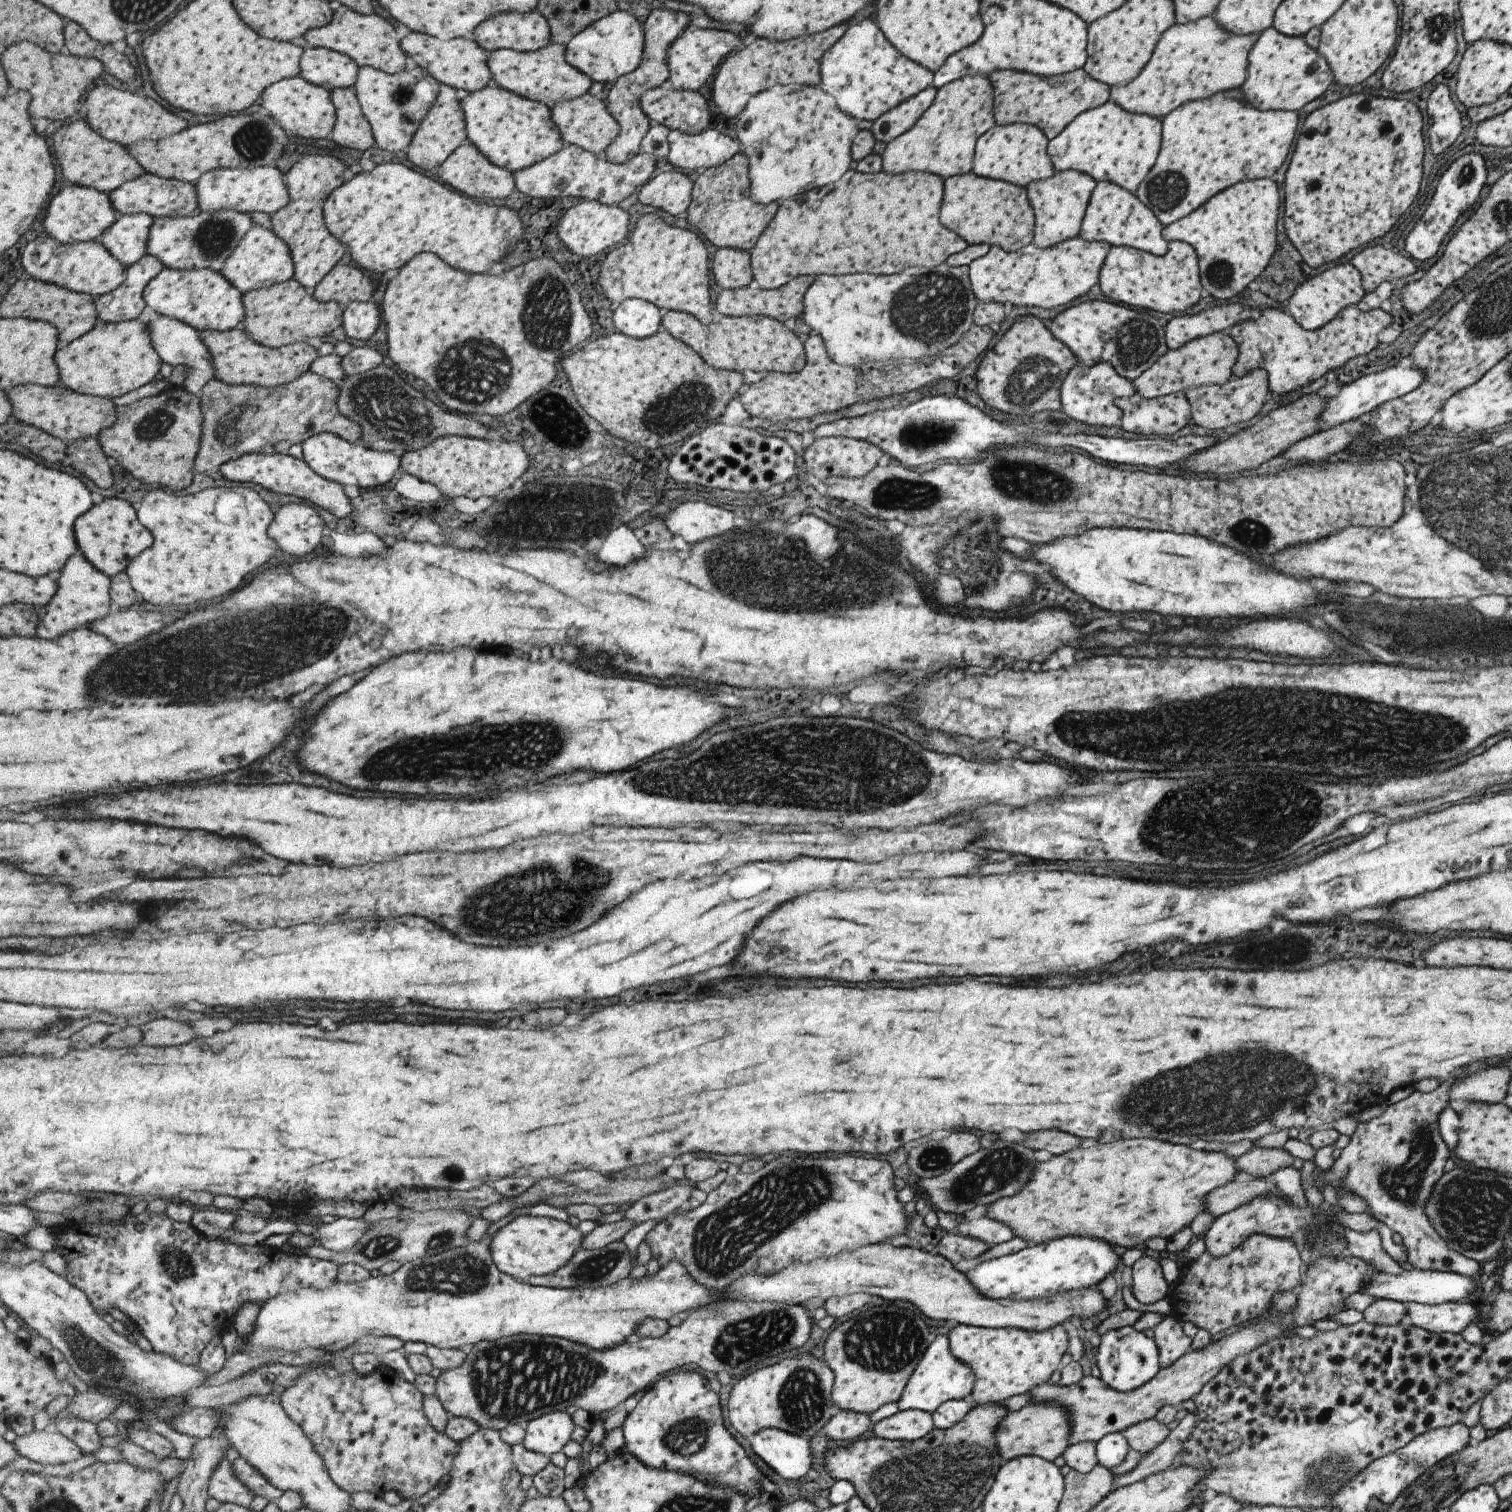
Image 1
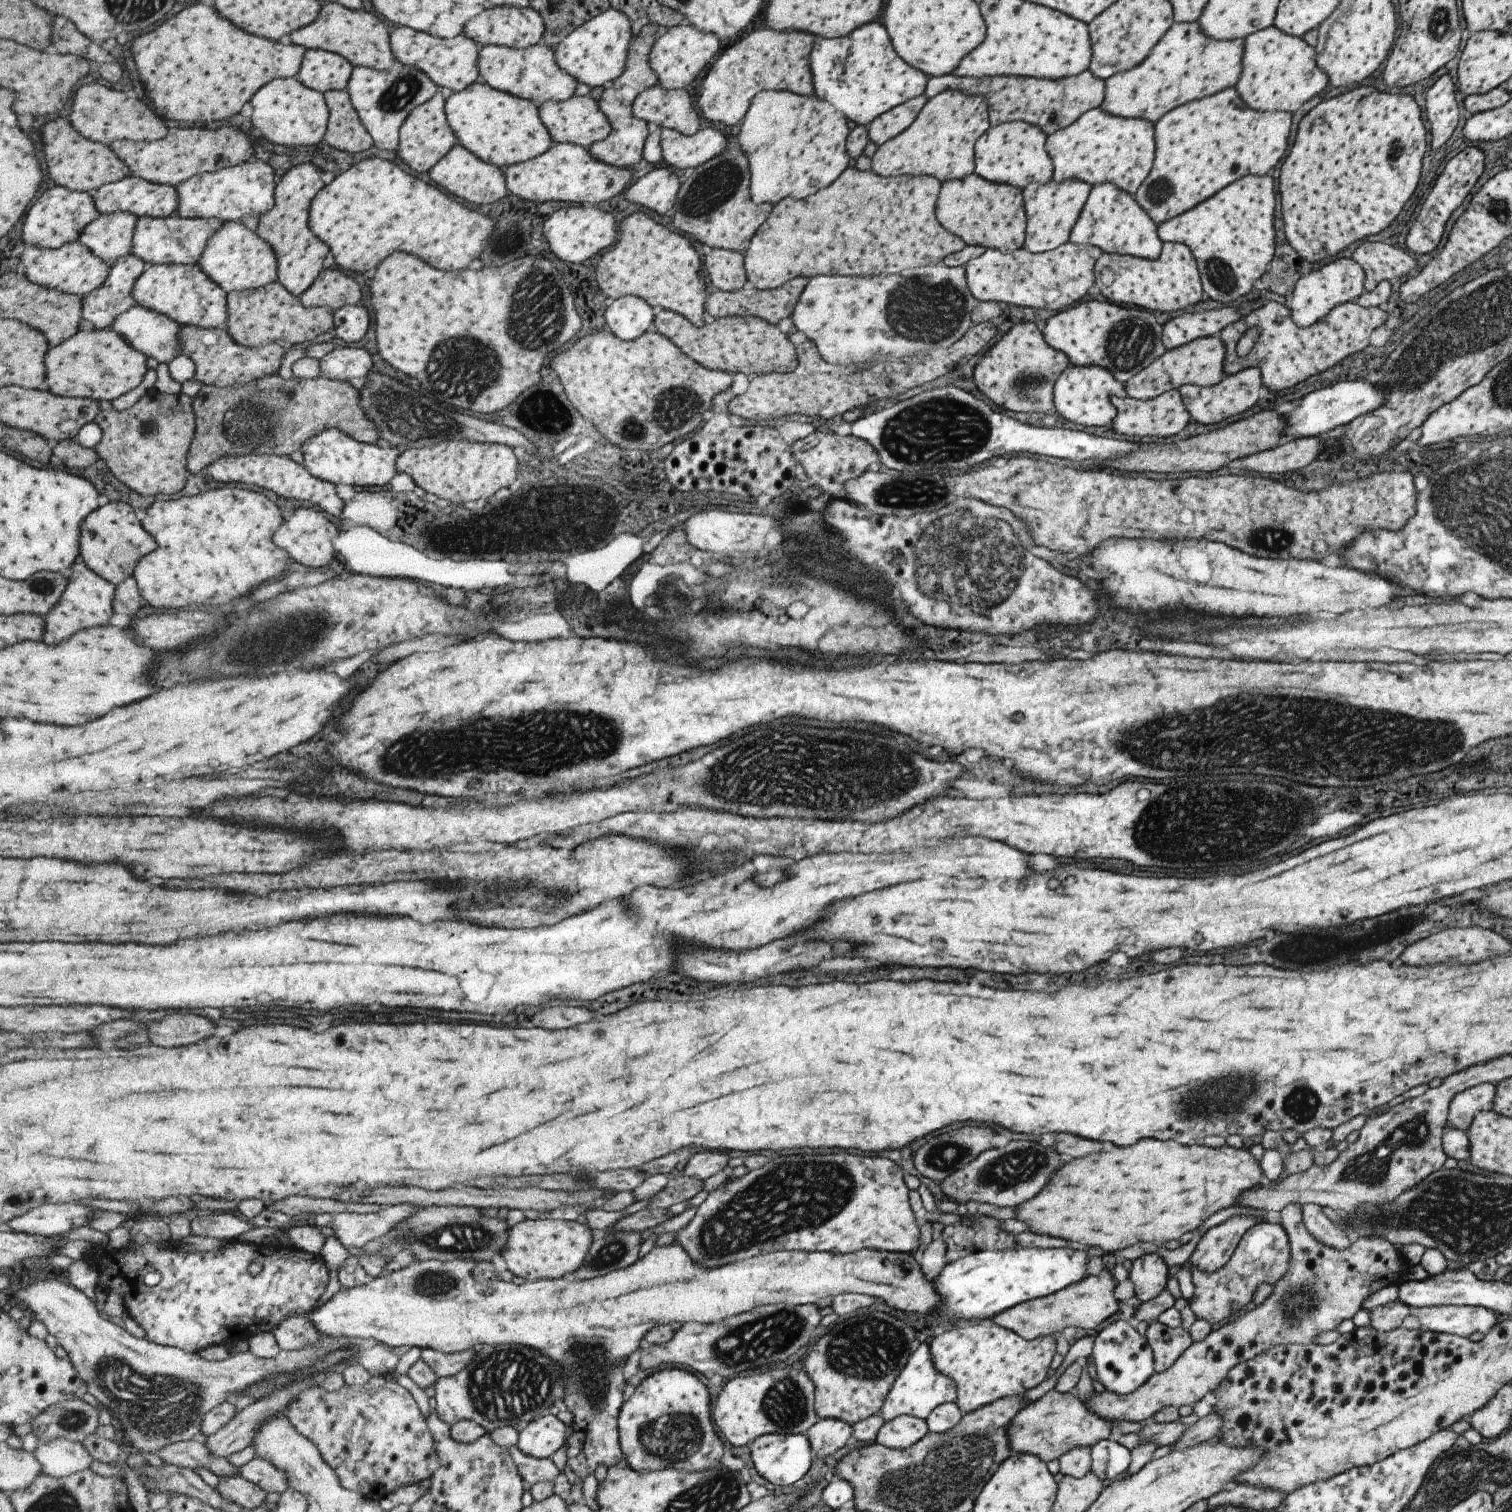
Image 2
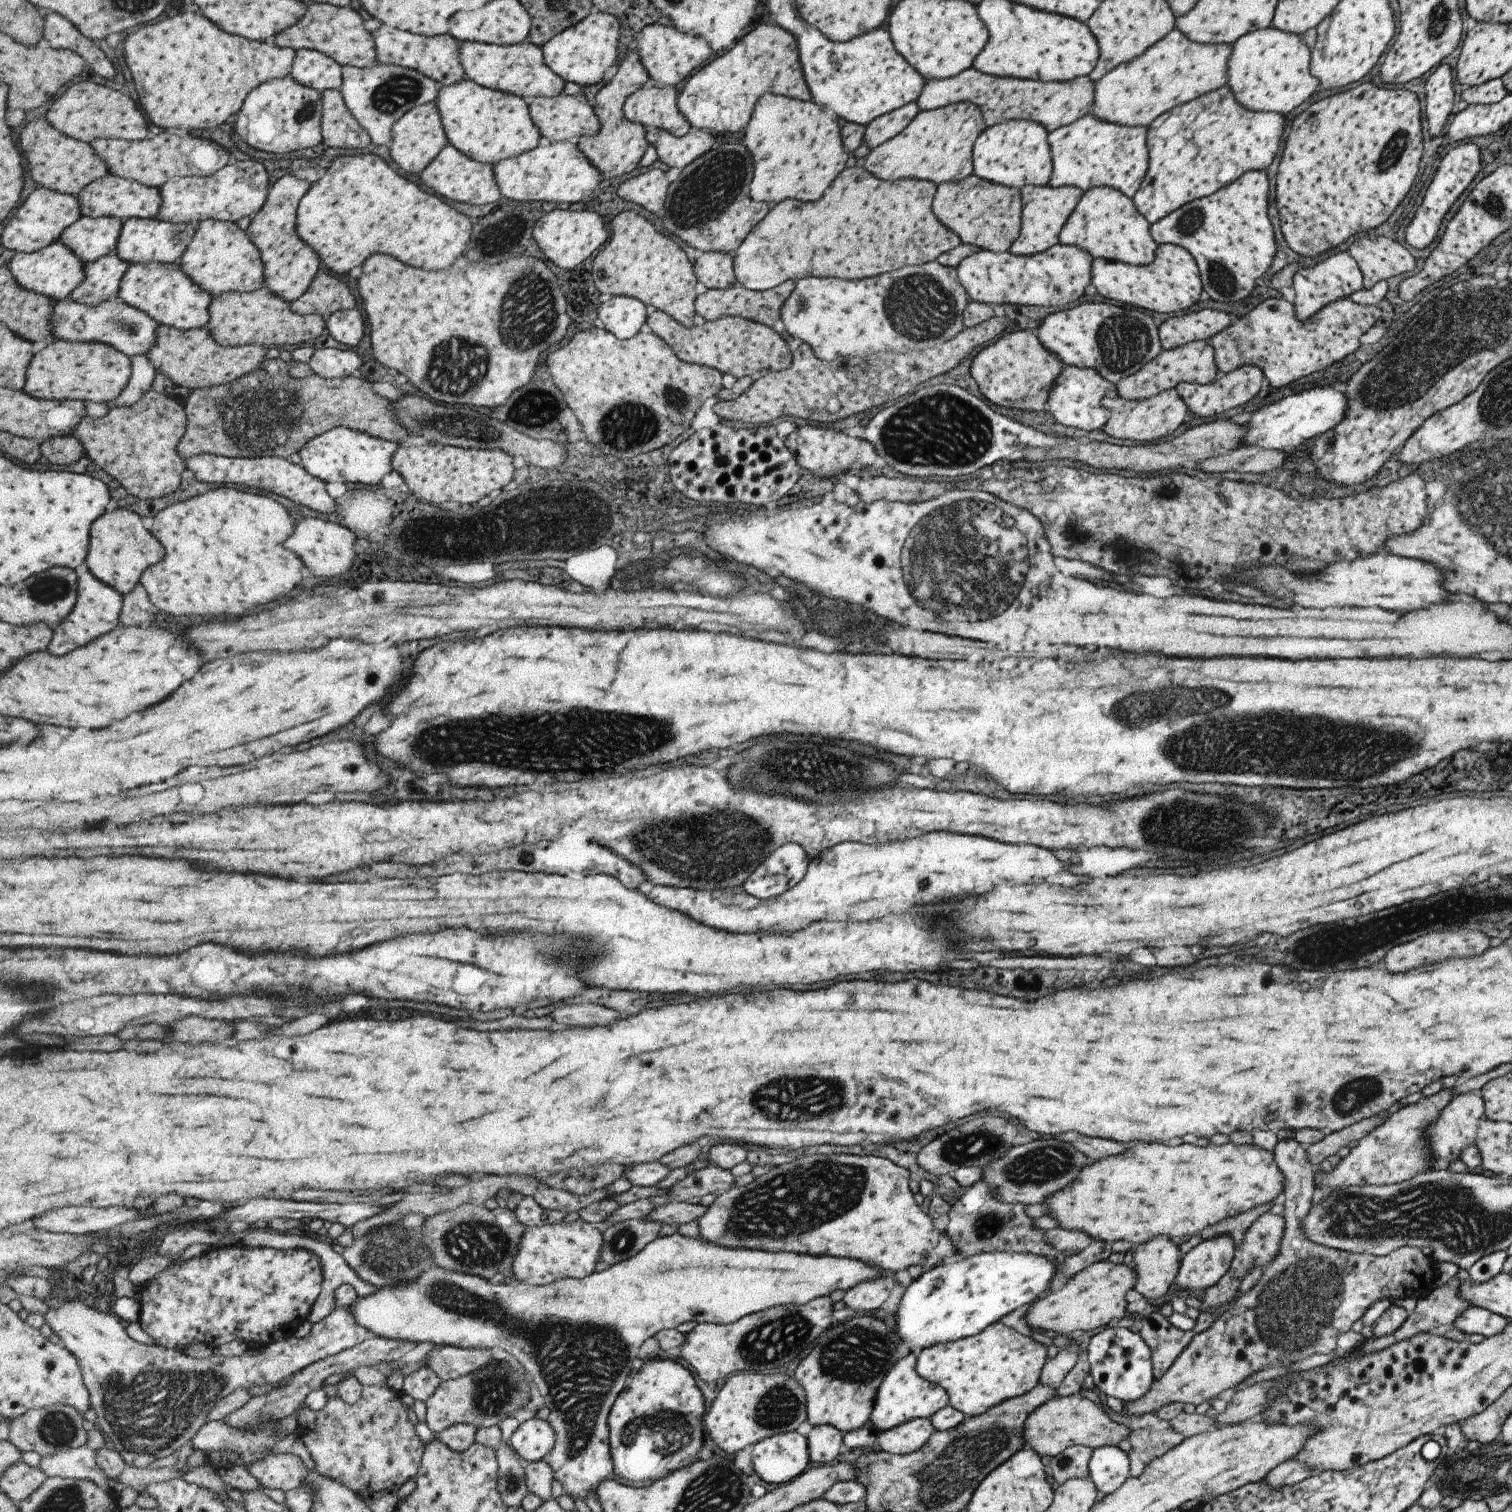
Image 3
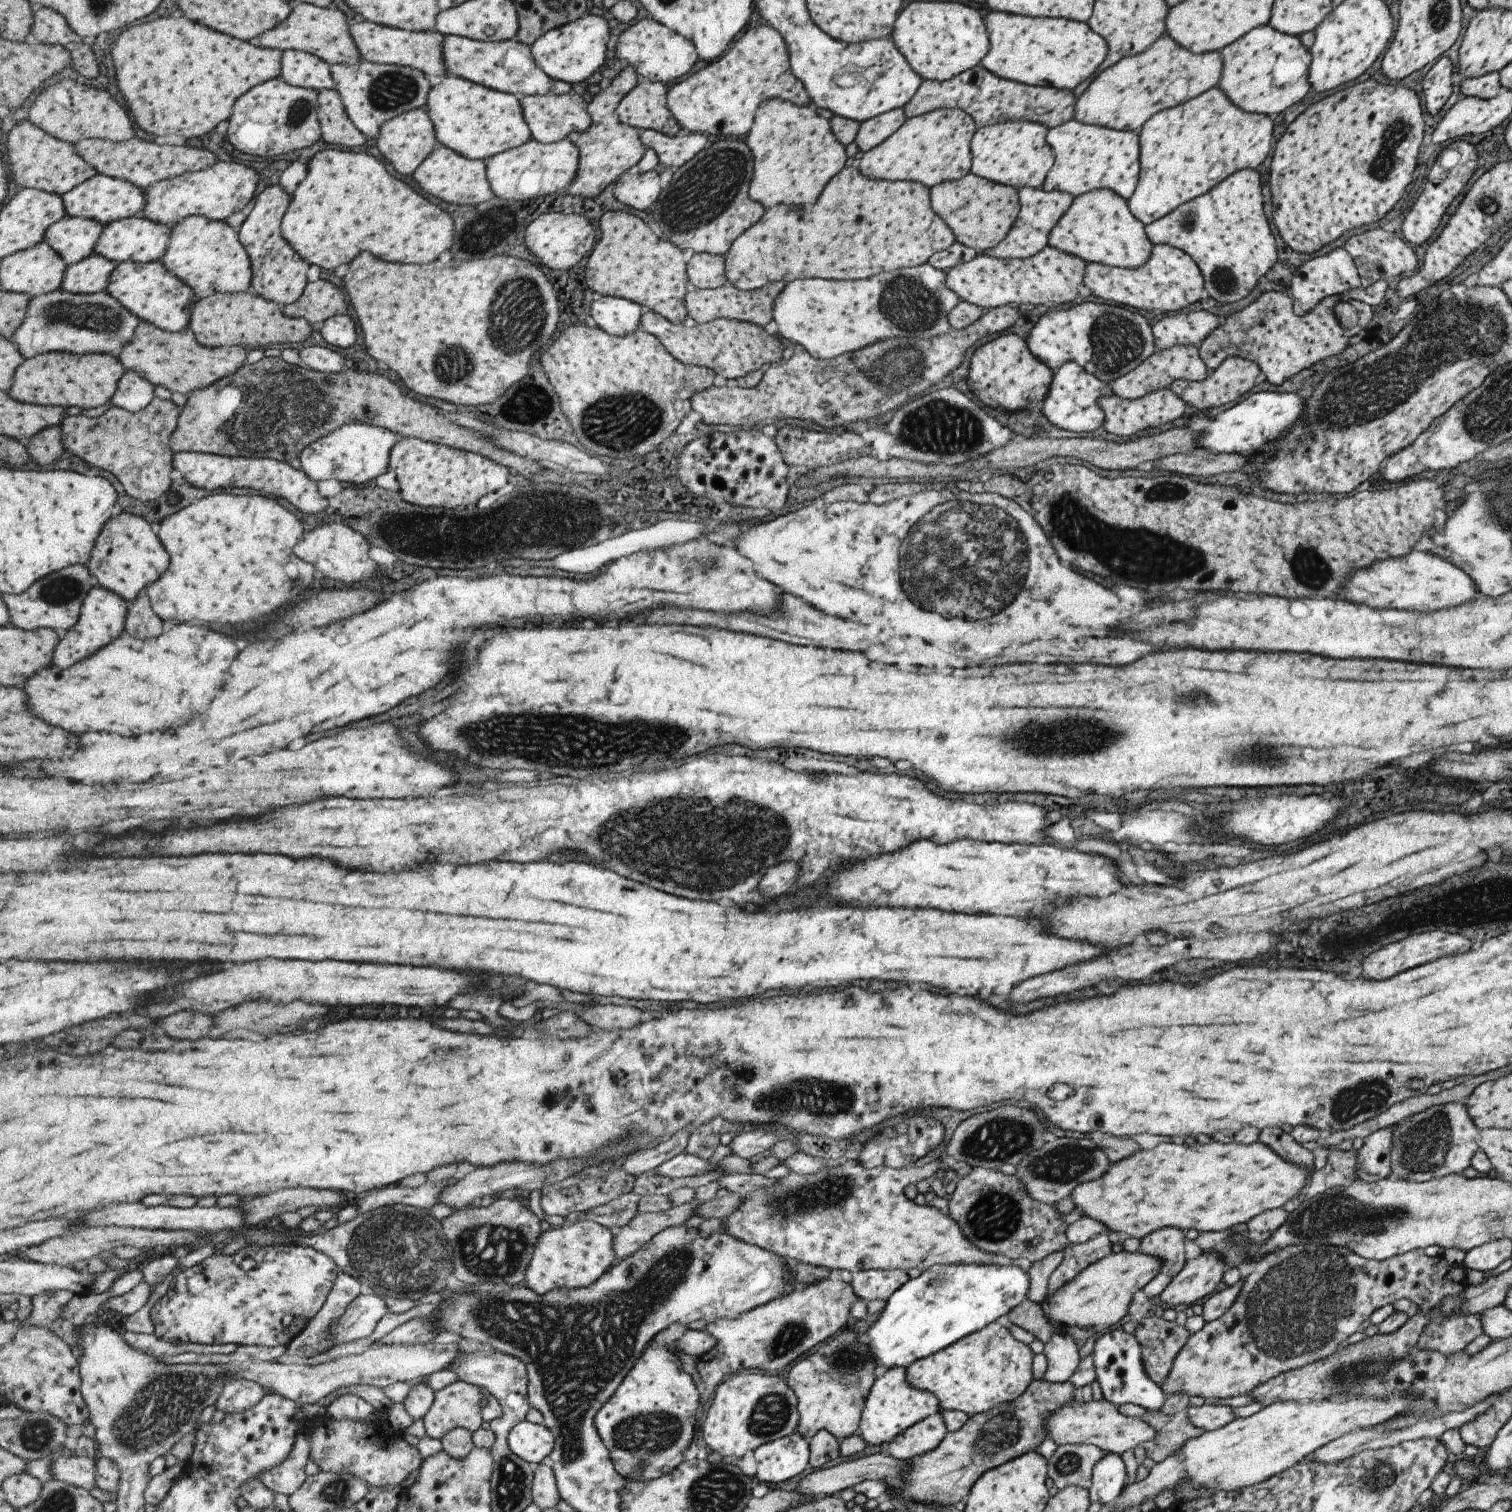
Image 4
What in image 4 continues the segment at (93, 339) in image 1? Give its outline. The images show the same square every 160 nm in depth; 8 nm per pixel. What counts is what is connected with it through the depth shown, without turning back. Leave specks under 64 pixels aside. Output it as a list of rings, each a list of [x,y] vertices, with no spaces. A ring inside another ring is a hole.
[[[53,351],[27,359],[16,372],[16,382],[9,394],[18,401],[36,405],[97,408],[112,400],[125,373],[121,359],[109,353]]]

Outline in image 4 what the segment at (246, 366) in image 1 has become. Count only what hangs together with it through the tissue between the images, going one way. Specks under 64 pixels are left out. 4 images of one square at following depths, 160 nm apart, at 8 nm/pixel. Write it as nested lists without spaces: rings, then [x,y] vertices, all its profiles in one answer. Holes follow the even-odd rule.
[[[144,321],[137,327],[134,339],[117,358],[125,365],[126,372],[131,369],[138,370],[154,385],[162,385],[171,392],[188,395],[225,377],[236,375],[241,367],[247,365],[248,352],[249,348],[239,345],[209,348],[197,340],[191,328],[170,333],[152,322]]]

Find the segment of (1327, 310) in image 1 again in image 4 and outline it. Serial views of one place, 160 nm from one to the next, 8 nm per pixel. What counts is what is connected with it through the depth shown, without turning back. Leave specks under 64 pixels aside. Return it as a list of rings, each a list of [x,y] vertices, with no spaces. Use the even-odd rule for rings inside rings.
[[[1341,247],[1300,264],[1287,286],[1291,291],[1292,311],[1301,316],[1311,311],[1321,299],[1331,295],[1341,296],[1351,289],[1359,287],[1360,280],[1351,255]]]

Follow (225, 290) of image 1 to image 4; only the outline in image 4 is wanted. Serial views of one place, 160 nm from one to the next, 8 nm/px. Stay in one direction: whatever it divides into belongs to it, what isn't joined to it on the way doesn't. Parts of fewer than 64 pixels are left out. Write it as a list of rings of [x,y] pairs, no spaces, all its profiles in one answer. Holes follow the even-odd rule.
[[[133,261],[118,263],[106,291],[120,300],[125,308],[132,310],[143,322],[152,322],[170,333],[189,328],[191,312],[201,300],[193,287],[172,273],[163,261],[145,264]]]

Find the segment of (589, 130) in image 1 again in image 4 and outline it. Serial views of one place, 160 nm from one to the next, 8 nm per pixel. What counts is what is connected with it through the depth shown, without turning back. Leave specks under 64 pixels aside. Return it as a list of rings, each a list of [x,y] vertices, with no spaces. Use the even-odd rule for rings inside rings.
[[[551,91],[548,95],[521,96],[521,102],[534,139],[542,143],[556,143],[569,137],[572,132],[588,131],[593,124],[592,114],[588,111],[589,104],[581,95],[559,95]]]

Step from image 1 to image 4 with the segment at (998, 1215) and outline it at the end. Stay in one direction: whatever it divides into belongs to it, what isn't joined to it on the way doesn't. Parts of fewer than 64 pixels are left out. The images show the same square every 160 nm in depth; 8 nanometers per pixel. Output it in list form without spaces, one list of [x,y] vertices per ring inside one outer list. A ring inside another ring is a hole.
[[[1259,1141],[1248,1145],[1209,1142],[1199,1144],[1197,1150],[1195,1146],[1185,1144],[1157,1144],[1149,1152],[1137,1150],[1131,1156],[1109,1163],[1101,1176],[1078,1184],[1068,1197],[1071,1198],[1075,1210],[1103,1224],[1107,1231],[1123,1232],[1137,1240],[1165,1226],[1173,1226],[1180,1231],[1181,1228],[1193,1228],[1198,1233],[1219,1232],[1235,1224],[1246,1223],[1263,1211],[1281,1208],[1287,1200],[1296,1196],[1311,1172],[1313,1171],[1306,1171],[1303,1167],[1285,1162]]]

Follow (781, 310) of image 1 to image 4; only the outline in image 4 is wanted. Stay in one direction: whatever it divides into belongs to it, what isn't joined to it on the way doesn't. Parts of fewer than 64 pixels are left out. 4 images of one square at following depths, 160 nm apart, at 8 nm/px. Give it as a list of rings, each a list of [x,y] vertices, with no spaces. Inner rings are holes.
[[[729,281],[714,289],[695,289],[685,293],[686,315],[690,316],[696,324],[724,318],[747,321],[763,327],[772,319],[773,300],[781,290],[783,290],[783,282],[773,282],[752,291],[744,291],[733,286]]]

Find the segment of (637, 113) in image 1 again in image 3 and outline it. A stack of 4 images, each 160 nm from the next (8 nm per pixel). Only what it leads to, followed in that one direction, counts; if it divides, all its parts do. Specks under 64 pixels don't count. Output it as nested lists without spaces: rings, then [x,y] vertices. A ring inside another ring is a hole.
[[[630,48],[627,50],[625,58],[621,60],[621,64],[618,65],[617,74],[597,94],[594,109],[601,122],[601,131],[596,136],[581,136],[576,143],[591,164],[603,174],[603,180],[611,180],[625,172],[631,172],[637,166],[637,162],[642,160],[643,150],[647,150],[647,142],[645,142],[647,136],[643,136],[643,126],[639,126],[638,123],[629,121],[623,116],[623,105],[633,92],[644,87],[648,82],[648,72],[641,64],[640,56],[637,56],[634,48]]]

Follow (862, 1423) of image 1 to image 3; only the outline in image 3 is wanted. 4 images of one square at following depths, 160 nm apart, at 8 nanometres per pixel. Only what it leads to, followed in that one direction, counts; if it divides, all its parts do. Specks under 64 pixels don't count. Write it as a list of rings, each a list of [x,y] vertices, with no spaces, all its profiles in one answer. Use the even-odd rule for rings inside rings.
[[[829,1425],[813,1426],[805,1436],[809,1462],[827,1465],[841,1453],[842,1433]]]

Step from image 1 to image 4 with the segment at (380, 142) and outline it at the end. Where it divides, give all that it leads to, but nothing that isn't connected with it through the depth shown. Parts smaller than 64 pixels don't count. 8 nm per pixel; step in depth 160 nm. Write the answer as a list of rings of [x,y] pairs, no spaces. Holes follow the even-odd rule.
[[[362,60],[356,65],[334,64],[332,73],[336,89],[341,93],[350,119],[366,136],[379,140],[383,125],[404,112],[428,104],[434,86],[424,72],[413,67],[399,67]]]

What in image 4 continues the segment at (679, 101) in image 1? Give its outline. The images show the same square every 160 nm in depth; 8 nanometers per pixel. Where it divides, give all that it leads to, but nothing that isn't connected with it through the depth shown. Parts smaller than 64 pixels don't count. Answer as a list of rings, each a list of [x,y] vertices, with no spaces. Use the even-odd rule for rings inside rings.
[[[641,78],[641,84],[620,100],[616,115],[625,125],[675,136],[681,128],[667,107],[667,92],[665,84]]]

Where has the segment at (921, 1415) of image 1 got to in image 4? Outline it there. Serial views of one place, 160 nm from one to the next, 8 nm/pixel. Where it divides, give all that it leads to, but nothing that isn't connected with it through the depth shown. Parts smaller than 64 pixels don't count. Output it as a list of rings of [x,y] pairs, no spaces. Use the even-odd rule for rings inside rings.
[[[937,1412],[896,1434],[887,1443],[886,1454],[907,1462],[911,1457],[933,1450],[946,1432],[942,1416]]]

